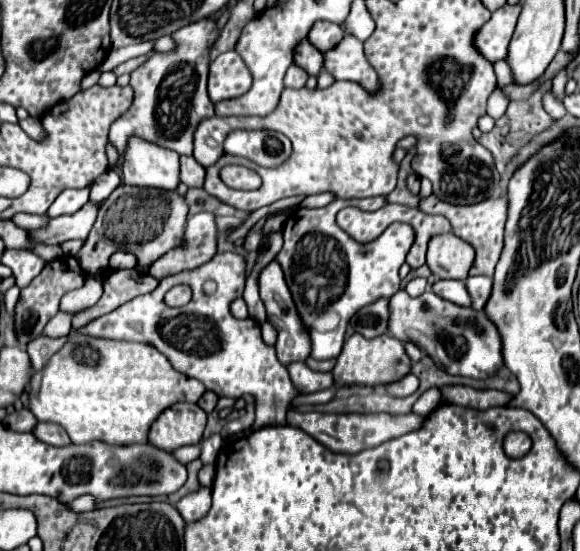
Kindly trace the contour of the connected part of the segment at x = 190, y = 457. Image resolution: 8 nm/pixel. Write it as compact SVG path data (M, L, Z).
M199 444L183 446L183 448L177 448L175 454L177 454L179 460L183 460L183 464L189 464L189 462L193 462L193 460L197 460L201 456L201 446Z

